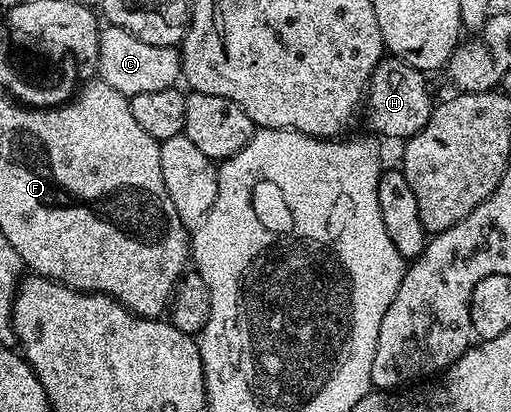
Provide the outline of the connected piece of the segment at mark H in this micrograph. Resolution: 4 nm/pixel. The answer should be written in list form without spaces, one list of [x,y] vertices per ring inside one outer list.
[[[394,56],[384,57],[377,64],[365,95],[367,126],[383,138],[406,140],[421,132],[432,112],[431,90],[427,87],[428,75],[424,71],[405,64]]]

